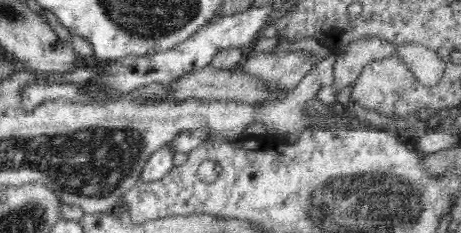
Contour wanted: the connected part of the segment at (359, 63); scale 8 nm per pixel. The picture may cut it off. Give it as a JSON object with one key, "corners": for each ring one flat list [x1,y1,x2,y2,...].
{"corners":[[364,37,350,41,346,45,346,51,333,55,335,64,331,86,340,91,344,86,352,85,367,63,388,58,395,53,395,49,381,37]]}

